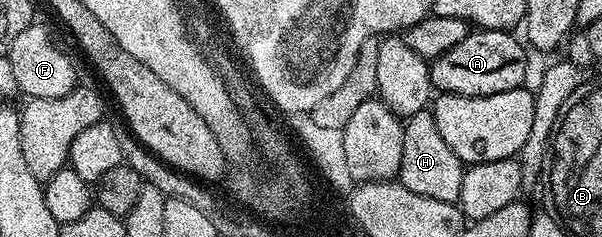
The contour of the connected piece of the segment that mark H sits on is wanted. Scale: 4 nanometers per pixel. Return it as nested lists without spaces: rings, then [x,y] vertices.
[[[421,109],[404,122],[403,131],[403,163],[399,180],[407,191],[415,191],[415,195],[423,195],[427,199],[443,199],[456,203],[459,199],[459,187],[463,187],[463,175],[466,166],[447,147],[443,135],[439,135],[439,127],[435,127],[435,119],[429,109]]]

